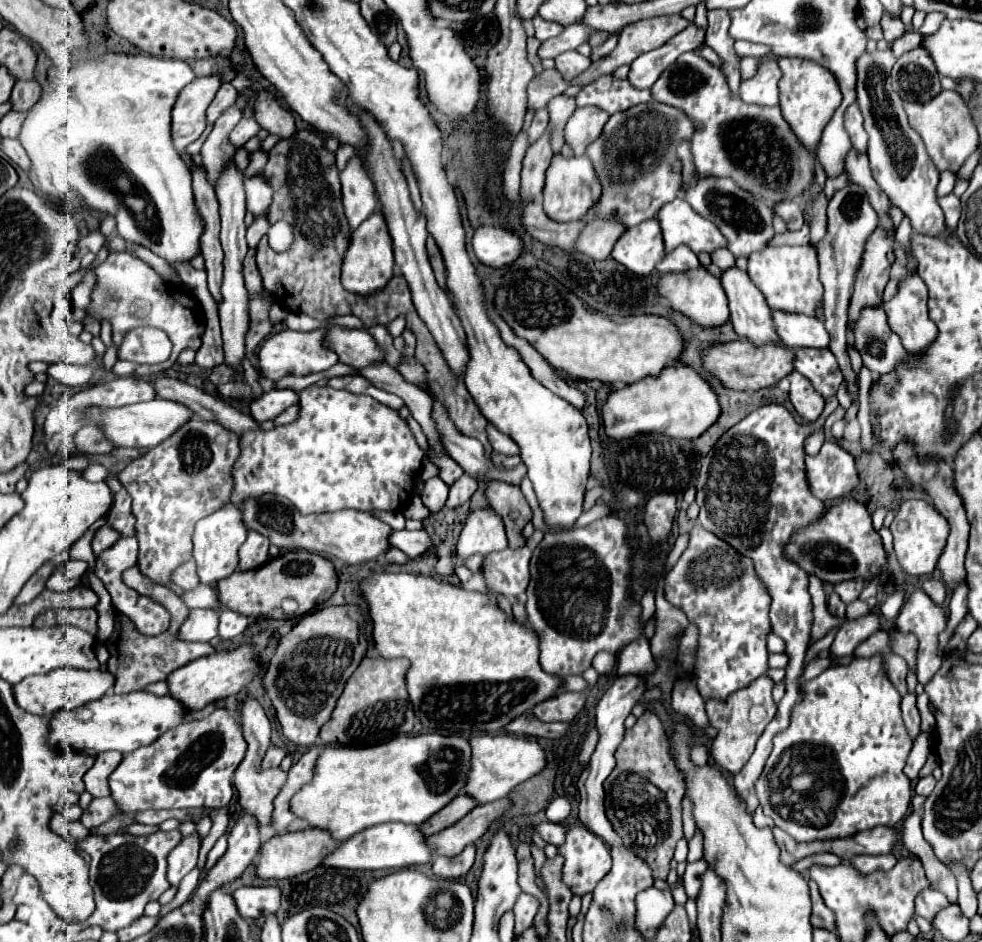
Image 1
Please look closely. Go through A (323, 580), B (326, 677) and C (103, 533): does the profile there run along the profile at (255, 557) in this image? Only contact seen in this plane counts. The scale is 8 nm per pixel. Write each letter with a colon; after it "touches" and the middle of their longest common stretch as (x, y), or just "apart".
A: touches (253, 567)
B: apart
C: apart

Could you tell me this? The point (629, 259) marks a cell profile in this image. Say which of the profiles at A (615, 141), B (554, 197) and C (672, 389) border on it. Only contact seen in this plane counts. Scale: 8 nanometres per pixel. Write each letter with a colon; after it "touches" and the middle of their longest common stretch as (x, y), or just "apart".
A: touches (640, 223)
B: apart
C: apart

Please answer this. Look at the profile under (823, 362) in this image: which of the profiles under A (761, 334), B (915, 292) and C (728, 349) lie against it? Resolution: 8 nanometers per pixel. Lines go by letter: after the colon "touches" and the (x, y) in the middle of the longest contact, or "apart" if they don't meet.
A: apart
B: apart
C: touches (792, 360)

